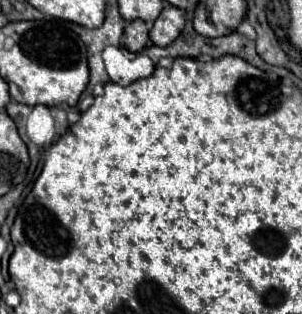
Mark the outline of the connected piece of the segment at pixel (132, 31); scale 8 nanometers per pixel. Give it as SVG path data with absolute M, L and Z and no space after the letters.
M140 19L126 23L126 29L124 29L124 47L128 51L132 51L132 53L140 53L146 45L148 45L146 23L140 21Z

